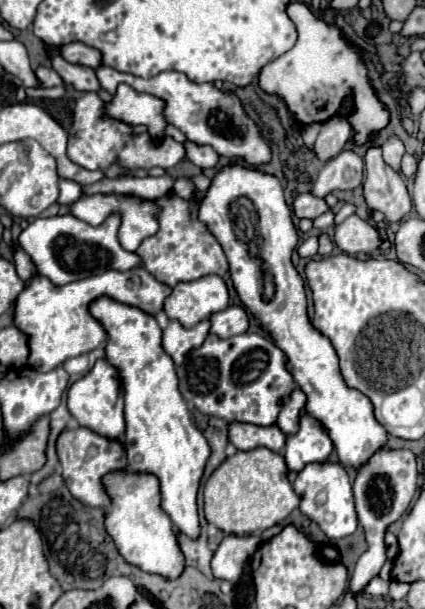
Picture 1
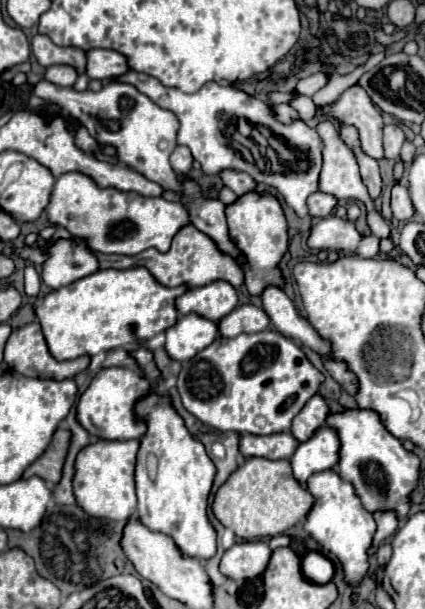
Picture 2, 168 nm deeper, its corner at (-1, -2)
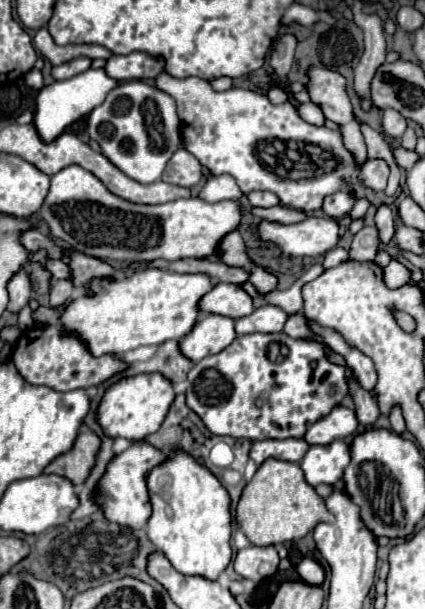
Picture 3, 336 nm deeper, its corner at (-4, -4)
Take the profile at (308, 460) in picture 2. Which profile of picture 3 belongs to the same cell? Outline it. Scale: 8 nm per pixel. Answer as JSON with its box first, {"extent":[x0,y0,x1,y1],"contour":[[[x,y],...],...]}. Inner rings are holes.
{"extent":[301,440,349,486],"contour":[[[335,440],[327,446],[311,446],[301,460],[301,468],[311,486],[337,484],[343,478],[349,460],[349,444],[345,440]]]}

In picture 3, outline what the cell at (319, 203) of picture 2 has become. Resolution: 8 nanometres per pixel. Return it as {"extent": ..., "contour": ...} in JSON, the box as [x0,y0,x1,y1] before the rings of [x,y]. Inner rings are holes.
{"extent":[323,188,357,220],"contour":[[[343,188],[343,190],[335,192],[333,196],[327,196],[327,198],[325,198],[323,212],[325,212],[327,216],[331,216],[331,218],[341,220],[343,216],[347,216],[347,214],[351,212],[355,200],[357,200],[355,194],[353,194],[351,190],[345,190],[345,188]]]}

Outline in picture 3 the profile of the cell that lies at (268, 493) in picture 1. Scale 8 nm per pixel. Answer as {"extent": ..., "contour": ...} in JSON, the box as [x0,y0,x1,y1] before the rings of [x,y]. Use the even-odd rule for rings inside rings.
{"extent":[237,458,331,546],"contour":[[[269,458],[259,466],[253,480],[247,482],[237,504],[237,520],[251,544],[275,546],[279,542],[291,542],[307,536],[317,524],[329,522],[331,516],[325,508],[323,498],[315,492],[313,486],[305,482],[299,464]]]}

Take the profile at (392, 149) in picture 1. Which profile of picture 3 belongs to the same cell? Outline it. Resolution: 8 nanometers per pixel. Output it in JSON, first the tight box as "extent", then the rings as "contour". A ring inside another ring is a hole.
{"extent":[381,108,407,138],"contour":[[[393,108],[383,110],[381,124],[383,124],[385,134],[389,134],[389,136],[393,136],[393,138],[401,138],[401,136],[403,136],[403,132],[405,132],[405,128],[407,128],[405,118],[403,118],[397,110],[393,110]]]}

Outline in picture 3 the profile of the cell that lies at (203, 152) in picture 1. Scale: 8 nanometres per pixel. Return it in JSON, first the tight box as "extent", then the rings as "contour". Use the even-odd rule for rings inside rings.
{"extent":[247,192,281,208],"contour":[[[251,192],[247,198],[251,206],[261,206],[261,208],[271,208],[281,204],[281,200],[273,192]]]}

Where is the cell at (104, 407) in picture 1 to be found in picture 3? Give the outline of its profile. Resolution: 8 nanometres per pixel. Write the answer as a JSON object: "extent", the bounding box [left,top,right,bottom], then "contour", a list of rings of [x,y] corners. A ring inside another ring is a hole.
{"extent":[97,374,177,442],"contour":[[[137,374],[131,378],[123,378],[107,388],[97,410],[97,420],[107,436],[139,442],[159,430],[175,396],[177,394],[173,382],[161,374]]]}

